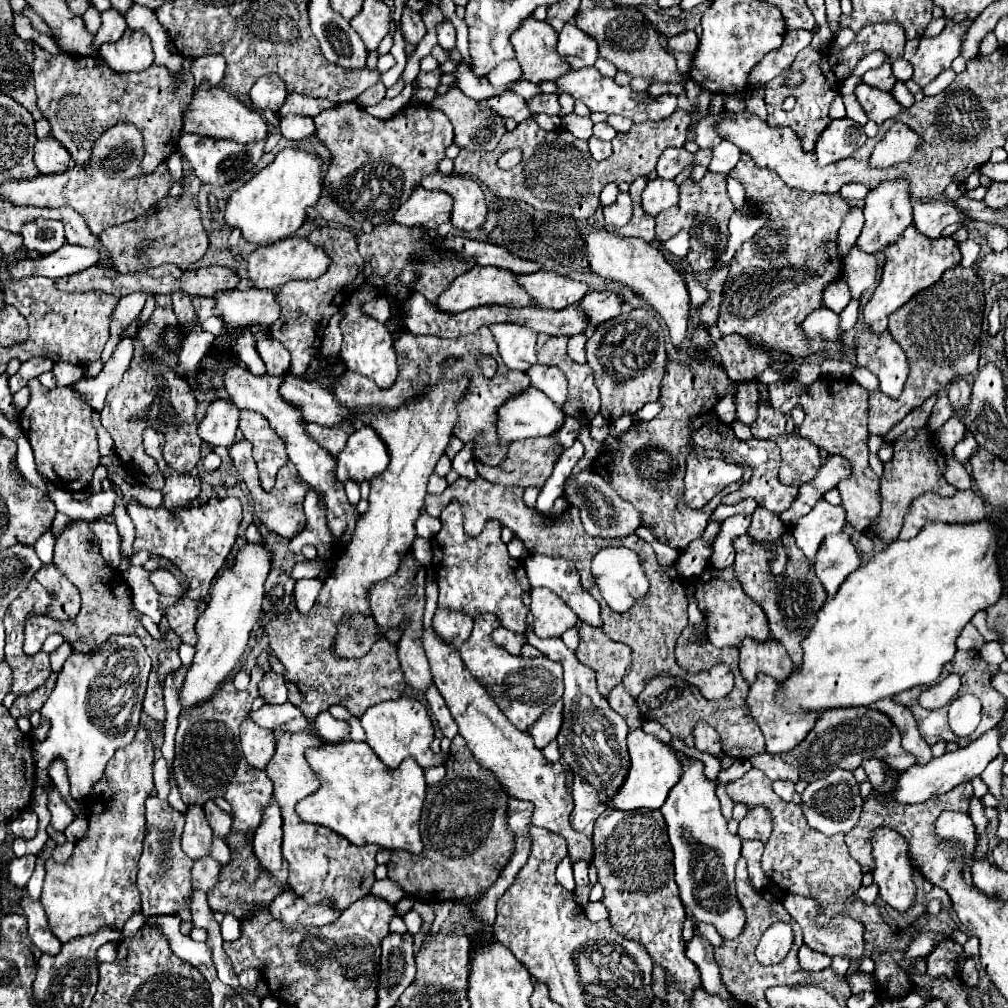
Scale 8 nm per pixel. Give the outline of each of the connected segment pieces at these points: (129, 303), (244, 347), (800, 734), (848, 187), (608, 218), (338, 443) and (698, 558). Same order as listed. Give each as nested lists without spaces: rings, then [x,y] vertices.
[[[135,293],[135,295],[125,295],[121,297],[111,313],[111,337],[109,341],[105,343],[103,347],[103,353],[101,353],[101,361],[107,363],[123,335],[123,331],[137,319],[137,315],[141,313],[143,305],[145,305],[145,299],[147,299],[147,293]]]
[[[253,335],[241,337],[241,339],[237,341],[237,345],[233,347],[233,355],[235,355],[241,363],[245,363],[245,365],[251,369],[251,373],[255,373],[255,375],[265,375],[265,365],[263,365],[263,361],[261,361],[261,357],[259,357],[259,353],[257,353],[257,349],[255,349],[255,337],[253,337]]]
[[[757,673],[755,681],[749,685],[749,693],[747,693],[747,711],[749,715],[755,719],[755,723],[759,725],[763,737],[765,737],[765,749],[769,755],[781,755],[781,753],[789,753],[791,749],[795,749],[805,735],[809,733],[809,729],[813,729],[815,719],[819,713],[803,713],[793,717],[793,713],[781,713],[781,709],[777,709],[777,705],[773,705],[773,693],[777,691],[777,681],[765,673]]]
[[[850,183],[842,186],[840,193],[844,199],[863,200],[871,191],[870,187],[860,183]]]
[[[619,193],[617,201],[609,207],[603,207],[603,215],[605,215],[605,227],[613,229],[613,227],[621,227],[627,225],[631,219],[631,211],[633,211],[633,203],[629,193]]]
[[[349,419],[341,421],[341,423],[333,425],[333,427],[323,427],[323,425],[317,423],[304,421],[304,427],[309,433],[309,437],[333,457],[337,457],[343,451],[345,443],[347,443],[347,437],[355,431],[353,421],[349,421]]]
[[[709,523],[703,537],[693,541],[683,555],[677,561],[677,571],[681,577],[691,577],[691,575],[699,575],[707,565],[709,565],[709,557],[711,557],[711,541],[715,539],[715,535],[719,533],[719,523]]]

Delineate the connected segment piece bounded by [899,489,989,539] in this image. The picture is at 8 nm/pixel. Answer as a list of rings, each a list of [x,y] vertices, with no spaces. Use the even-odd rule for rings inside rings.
[[[973,489],[957,491],[953,497],[937,497],[933,493],[925,493],[917,497],[909,507],[899,539],[915,537],[929,521],[959,525],[985,519],[989,519],[985,503]]]

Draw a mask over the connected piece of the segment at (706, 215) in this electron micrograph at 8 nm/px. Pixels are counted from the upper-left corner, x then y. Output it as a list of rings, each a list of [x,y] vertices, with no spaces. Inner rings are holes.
[[[707,171],[705,177],[701,179],[701,183],[691,183],[689,179],[679,187],[679,203],[671,209],[667,209],[665,213],[661,213],[661,217],[657,217],[657,227],[655,227],[655,237],[659,241],[667,241],[671,237],[675,237],[681,229],[689,229],[691,233],[691,249],[687,253],[687,265],[693,269],[695,275],[699,273],[709,273],[711,269],[715,269],[715,265],[719,263],[719,257],[727,251],[727,241],[729,241],[729,217],[735,213],[735,207],[727,195],[727,187],[725,187],[725,175],[719,173],[711,173]]]

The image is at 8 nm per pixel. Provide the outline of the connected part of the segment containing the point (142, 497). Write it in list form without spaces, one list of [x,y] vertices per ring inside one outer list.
[[[121,483],[121,501],[125,505],[129,505],[129,501],[137,501],[145,507],[159,507],[161,505],[161,493],[159,491],[153,491],[151,487],[147,485],[129,485],[129,483]]]

